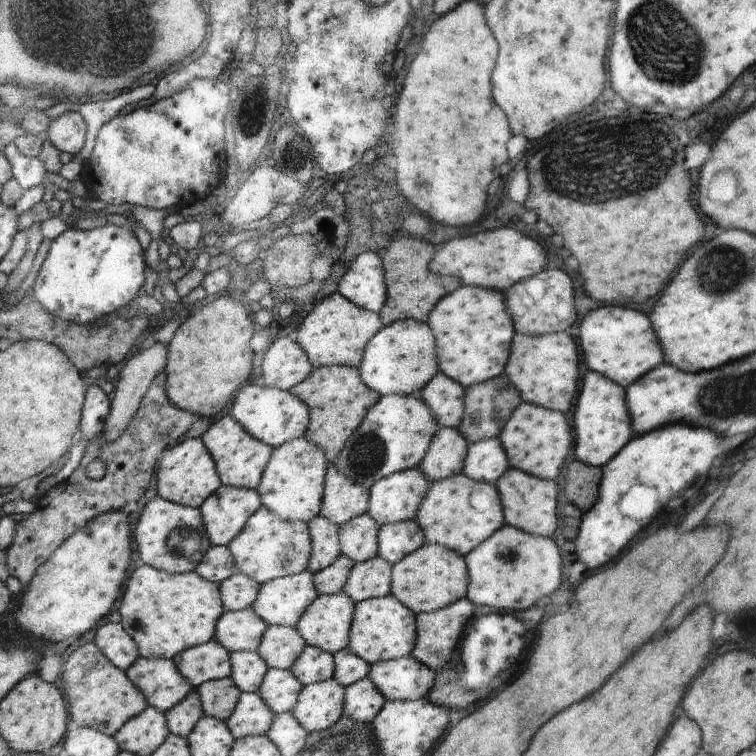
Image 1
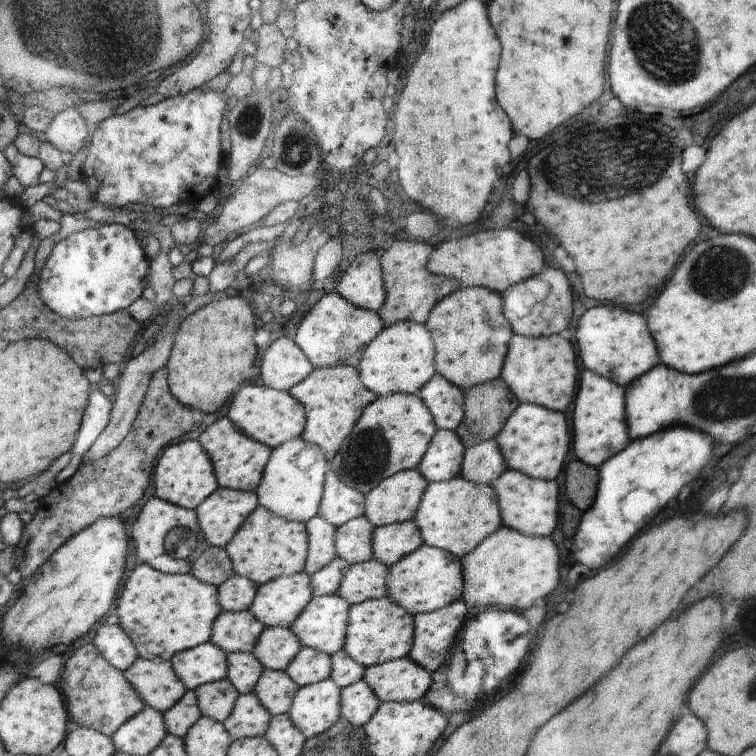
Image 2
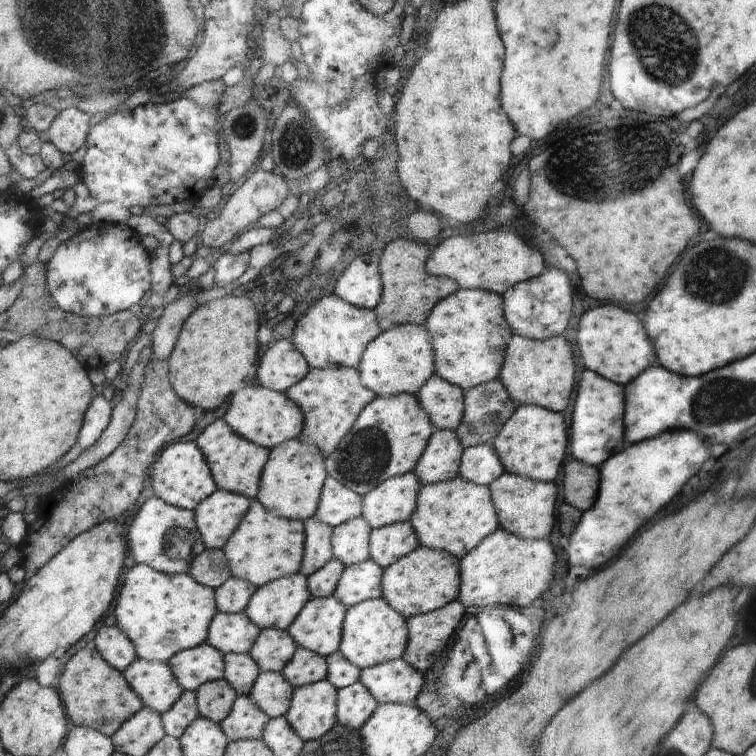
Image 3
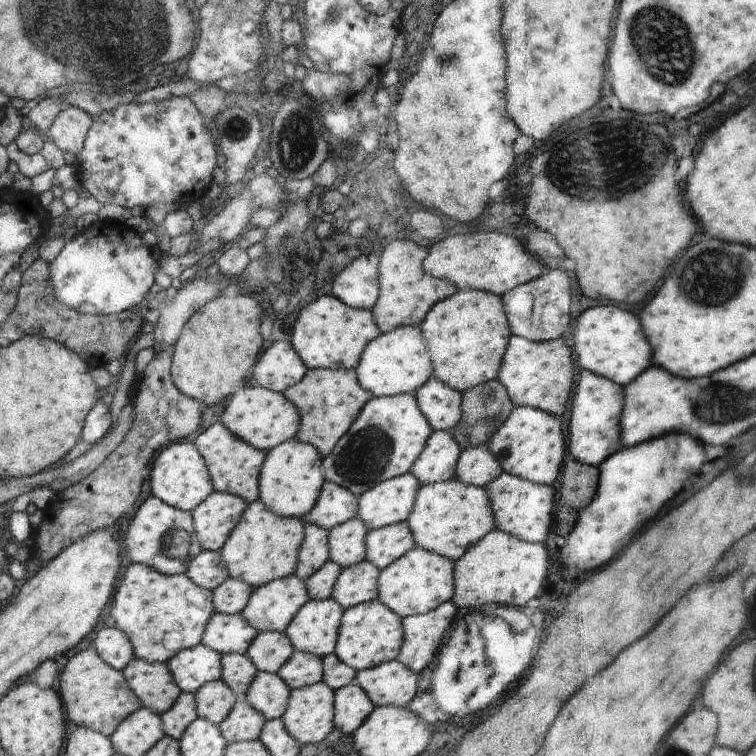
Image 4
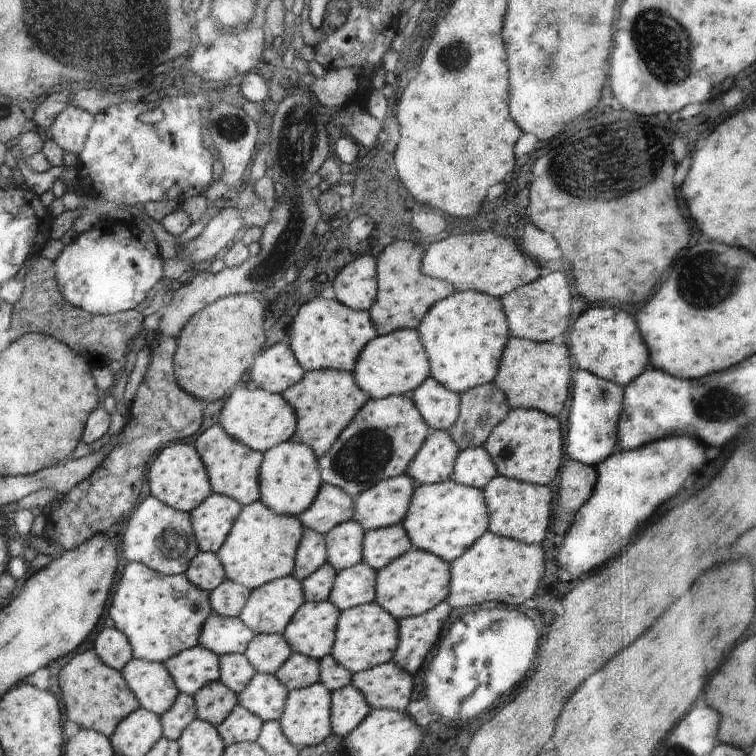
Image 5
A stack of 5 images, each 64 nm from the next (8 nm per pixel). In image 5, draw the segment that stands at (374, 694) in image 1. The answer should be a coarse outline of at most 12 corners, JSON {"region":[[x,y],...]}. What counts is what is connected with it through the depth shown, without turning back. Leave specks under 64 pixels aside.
{"region":[[350,683],[332,694],[332,732],[352,733],[371,706]]}

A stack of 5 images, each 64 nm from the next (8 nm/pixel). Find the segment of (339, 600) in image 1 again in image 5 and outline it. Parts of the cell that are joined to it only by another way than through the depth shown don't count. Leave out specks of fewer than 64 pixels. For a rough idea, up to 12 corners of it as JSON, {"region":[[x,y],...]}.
{"region":[[305,600],[282,638],[292,653],[332,653],[341,612]]}

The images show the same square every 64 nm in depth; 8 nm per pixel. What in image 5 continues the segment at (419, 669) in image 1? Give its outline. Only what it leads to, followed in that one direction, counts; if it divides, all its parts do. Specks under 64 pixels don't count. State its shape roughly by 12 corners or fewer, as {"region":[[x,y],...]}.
{"region":[[387,662],[353,673],[372,709],[406,711],[413,674]]}

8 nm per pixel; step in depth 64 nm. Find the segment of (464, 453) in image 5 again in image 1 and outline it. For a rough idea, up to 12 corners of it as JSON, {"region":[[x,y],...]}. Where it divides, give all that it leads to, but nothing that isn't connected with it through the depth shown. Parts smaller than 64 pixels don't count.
{"region":[[500,439],[470,445],[463,473],[494,484],[509,468]]}

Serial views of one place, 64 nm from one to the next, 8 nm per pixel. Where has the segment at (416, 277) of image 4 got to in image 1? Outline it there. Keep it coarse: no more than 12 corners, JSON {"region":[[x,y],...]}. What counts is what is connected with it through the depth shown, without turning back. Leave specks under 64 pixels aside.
{"region":[[405,235],[381,255],[383,326],[427,323],[460,286],[430,269],[430,242]]}

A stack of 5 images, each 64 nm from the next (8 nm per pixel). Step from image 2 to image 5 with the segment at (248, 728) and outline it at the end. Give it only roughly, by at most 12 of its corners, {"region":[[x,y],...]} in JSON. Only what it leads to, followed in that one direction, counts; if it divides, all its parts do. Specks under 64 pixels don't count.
{"region":[[238,704],[219,726],[227,746],[258,742],[264,722]]}

